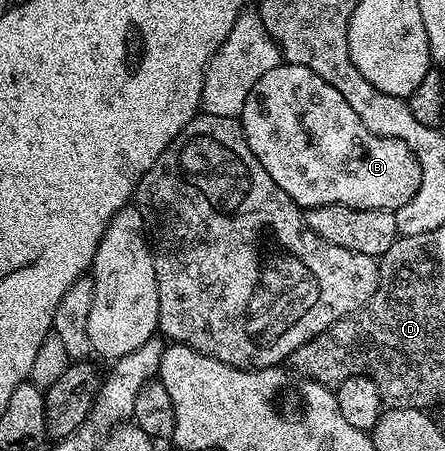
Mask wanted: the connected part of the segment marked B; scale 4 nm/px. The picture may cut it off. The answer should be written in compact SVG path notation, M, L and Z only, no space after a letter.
M283 61L276 69L268 69L268 73L252 85L240 122L256 161L268 169L268 177L303 209L339 203L356 209L395 212L400 205L412 201L416 189L420 189L420 165L412 149L408 149L404 141L372 133L364 121L356 117L352 105L340 97L339 91L332 89L324 77L312 73L312 69L304 69L304 65Z

